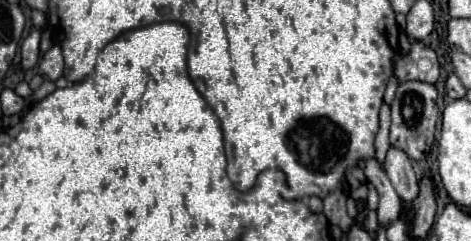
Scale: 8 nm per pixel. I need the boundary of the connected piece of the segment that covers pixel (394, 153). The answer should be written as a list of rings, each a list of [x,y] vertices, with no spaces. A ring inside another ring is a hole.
[[[390,148],[384,170],[386,170],[392,186],[396,188],[396,192],[402,200],[402,206],[410,208],[420,194],[420,186],[418,186],[418,180],[416,180],[416,174],[412,170],[408,156],[398,148]]]

